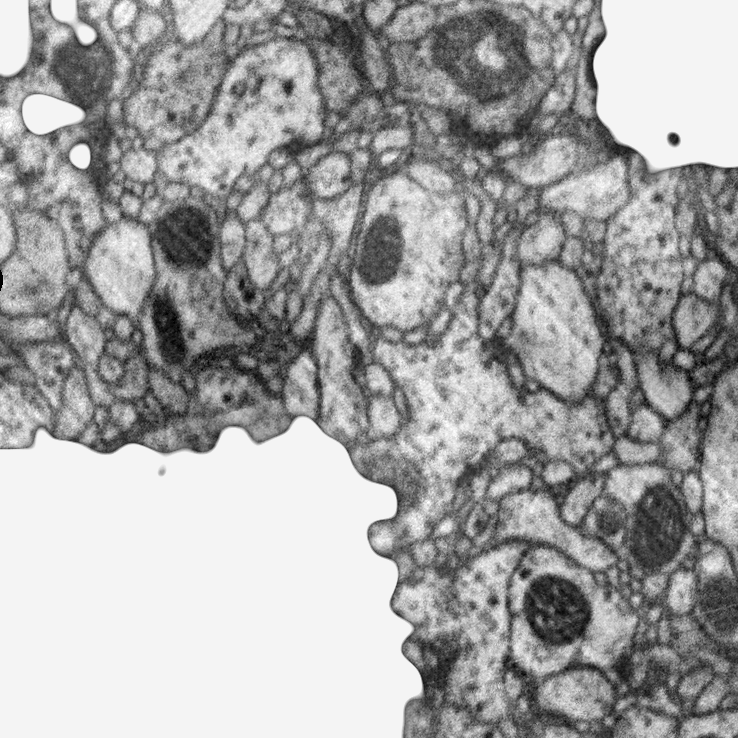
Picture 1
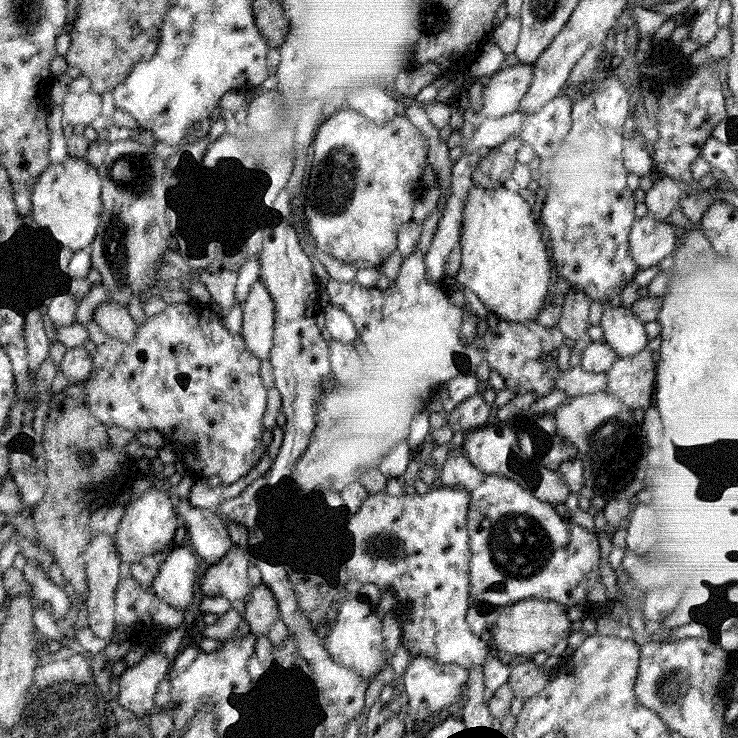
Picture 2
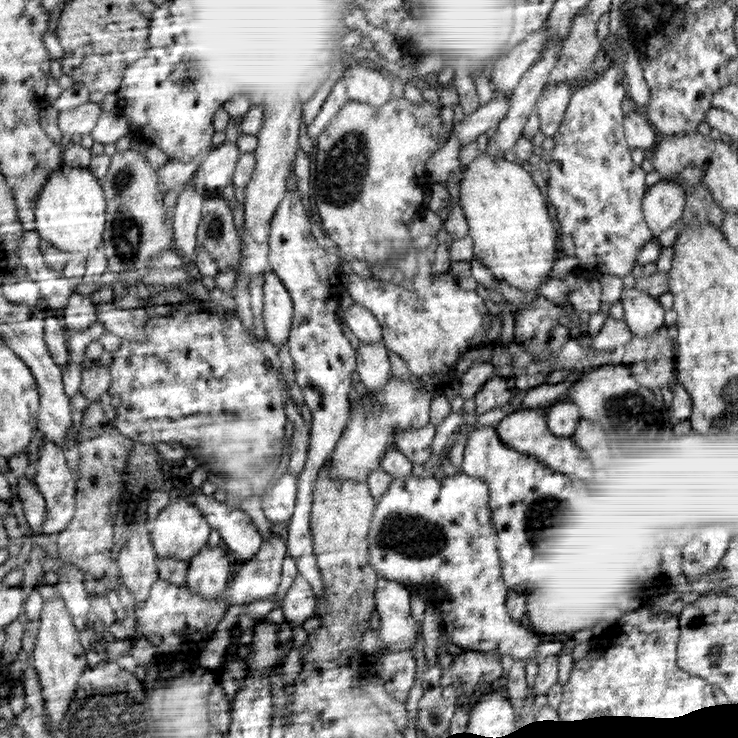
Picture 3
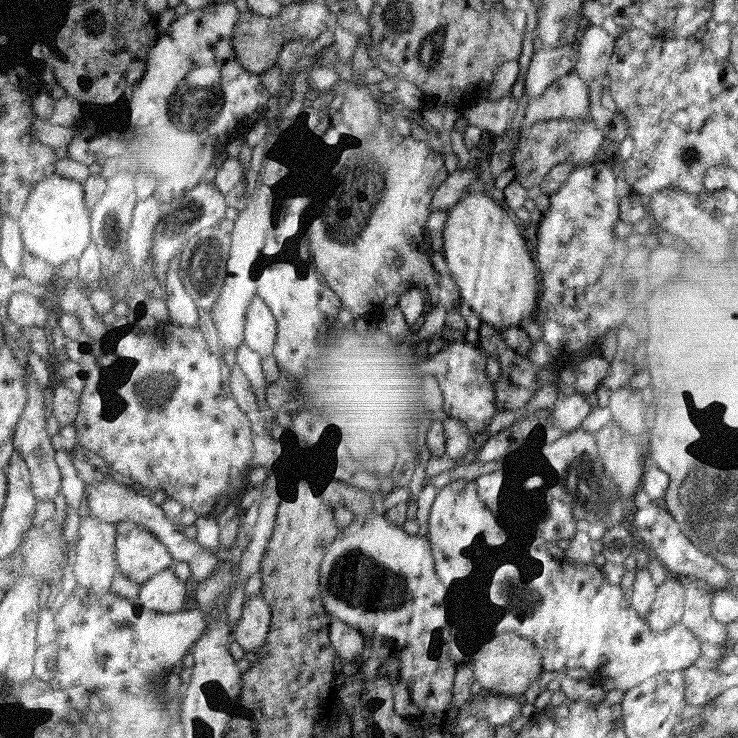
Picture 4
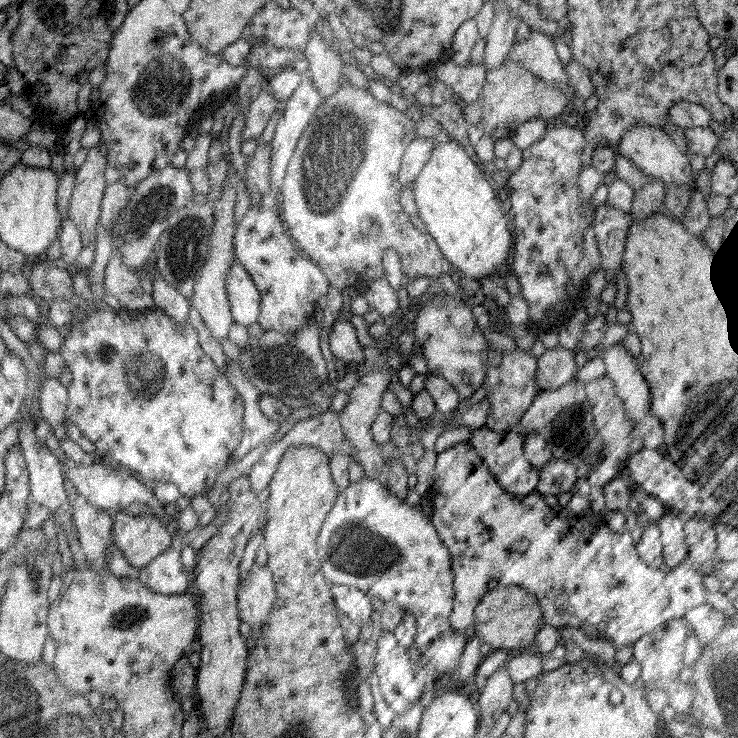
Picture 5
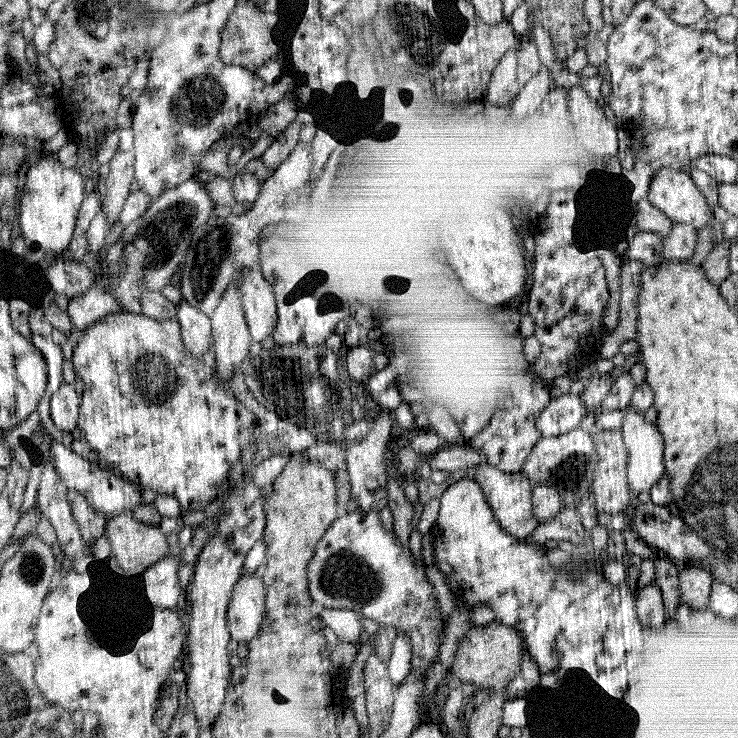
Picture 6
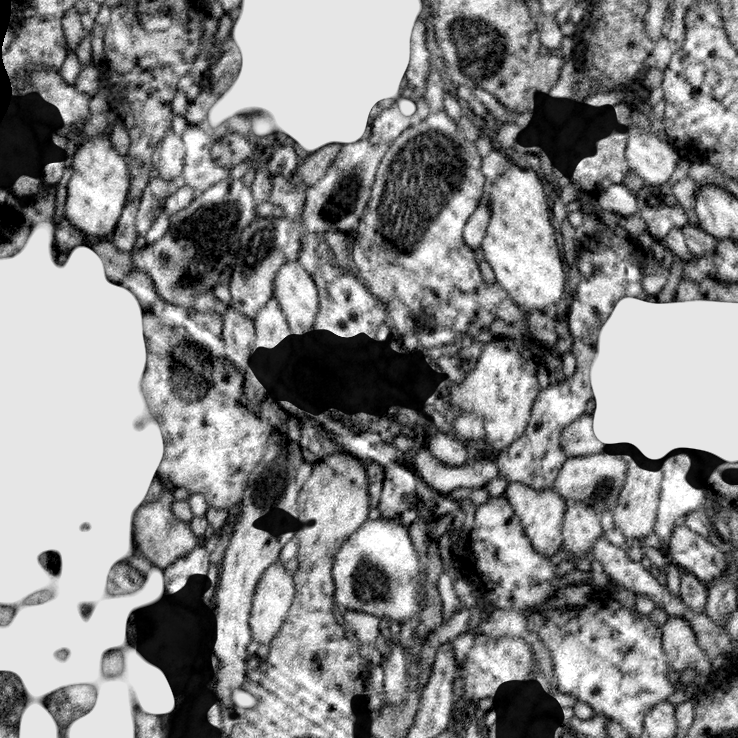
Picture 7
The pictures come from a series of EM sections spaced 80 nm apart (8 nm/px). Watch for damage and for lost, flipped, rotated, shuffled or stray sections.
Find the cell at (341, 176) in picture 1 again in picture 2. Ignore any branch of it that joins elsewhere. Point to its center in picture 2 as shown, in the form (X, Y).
(264, 114)

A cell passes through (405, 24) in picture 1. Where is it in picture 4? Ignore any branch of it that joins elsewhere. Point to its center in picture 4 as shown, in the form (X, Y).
(259, 40)

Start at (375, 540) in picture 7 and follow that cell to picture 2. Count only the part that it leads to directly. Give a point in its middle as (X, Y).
(417, 545)

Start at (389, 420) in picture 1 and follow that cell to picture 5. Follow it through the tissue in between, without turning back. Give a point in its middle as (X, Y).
(357, 417)

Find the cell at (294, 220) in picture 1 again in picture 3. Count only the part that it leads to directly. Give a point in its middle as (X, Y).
(217, 169)

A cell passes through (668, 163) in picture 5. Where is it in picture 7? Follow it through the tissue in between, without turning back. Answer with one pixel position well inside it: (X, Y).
(719, 215)

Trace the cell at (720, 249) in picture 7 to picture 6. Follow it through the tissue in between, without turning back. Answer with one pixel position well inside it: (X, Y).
(680, 245)

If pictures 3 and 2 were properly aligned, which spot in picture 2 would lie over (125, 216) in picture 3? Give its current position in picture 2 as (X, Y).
(118, 204)

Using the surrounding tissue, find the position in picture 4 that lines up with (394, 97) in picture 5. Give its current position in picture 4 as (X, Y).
(427, 131)

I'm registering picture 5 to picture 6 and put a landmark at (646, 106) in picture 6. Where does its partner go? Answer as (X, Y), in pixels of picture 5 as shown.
(610, 54)

